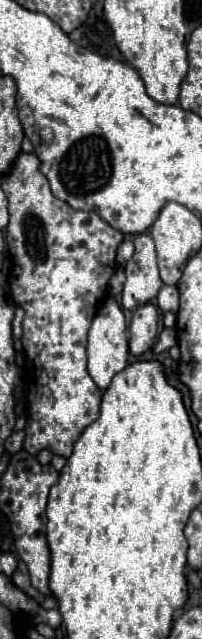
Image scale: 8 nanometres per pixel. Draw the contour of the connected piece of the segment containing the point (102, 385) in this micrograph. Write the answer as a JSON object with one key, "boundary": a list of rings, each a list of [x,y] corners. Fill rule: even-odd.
{"boundary":[[[109,296],[107,302],[103,304],[103,308],[93,318],[93,324],[89,330],[89,344],[87,344],[87,370],[101,392],[105,392],[105,388],[111,384],[113,376],[127,366],[127,358],[129,358],[127,322],[125,322],[125,316],[123,316],[119,304],[115,302],[115,298]]]}

